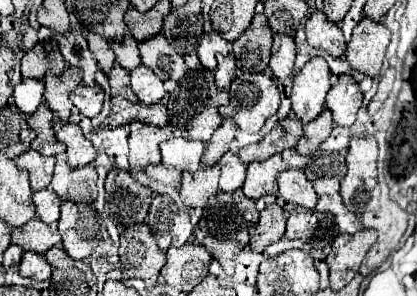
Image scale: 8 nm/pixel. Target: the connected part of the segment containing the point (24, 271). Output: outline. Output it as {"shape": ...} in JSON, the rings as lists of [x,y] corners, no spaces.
{"shape":[[[24,252],[20,262],[20,274],[30,276],[34,280],[46,280],[52,274],[52,266],[46,262],[42,254],[36,252]]]}

